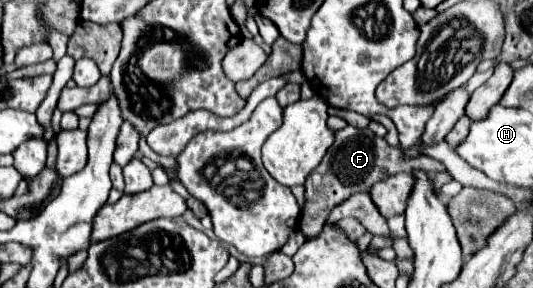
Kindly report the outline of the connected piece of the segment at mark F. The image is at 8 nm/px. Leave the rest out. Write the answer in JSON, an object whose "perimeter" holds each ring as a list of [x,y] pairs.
{"perimeter":[[[344,127],[340,131],[336,131],[336,141],[332,143],[332,147],[328,149],[328,153],[324,155],[322,163],[308,175],[304,189],[306,189],[306,203],[302,209],[302,217],[300,217],[300,231],[304,237],[316,237],[322,233],[326,219],[330,215],[330,211],[340,205],[344,199],[348,199],[352,193],[358,191],[370,191],[370,187],[386,177],[392,177],[396,173],[412,173],[412,171],[426,171],[430,175],[446,171],[446,167],[436,161],[430,159],[426,155],[418,155],[418,157],[404,157],[400,147],[390,147],[386,143],[386,139],[380,139],[376,135],[372,135],[372,131],[368,129],[356,129],[356,127]]]}

